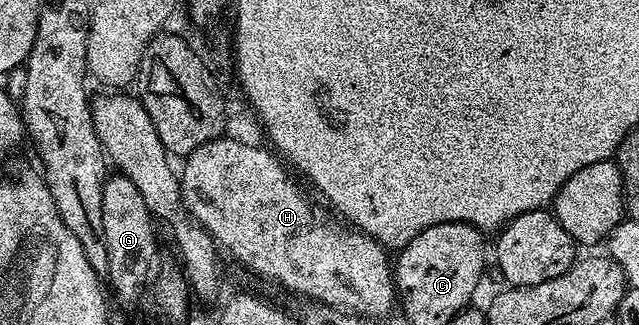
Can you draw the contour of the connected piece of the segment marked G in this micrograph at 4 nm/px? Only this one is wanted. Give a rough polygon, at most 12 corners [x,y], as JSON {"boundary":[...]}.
{"boundary":[[105,177],[106,280],[132,306],[156,258],[157,223],[134,180]]}

